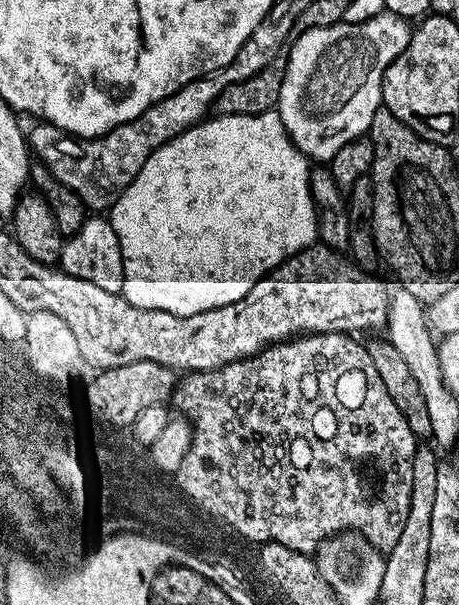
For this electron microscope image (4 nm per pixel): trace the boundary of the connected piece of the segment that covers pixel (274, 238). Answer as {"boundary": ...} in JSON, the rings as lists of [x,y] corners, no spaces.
{"boundary":[[[276,110],[254,114],[253,116],[213,115],[203,122],[193,124],[181,136],[168,140],[142,166],[142,170],[126,186],[116,203],[110,209],[110,219],[118,234],[118,242],[124,259],[124,291],[123,296],[134,306],[146,310],[166,310],[170,314],[189,316],[206,310],[214,310],[218,306],[226,306],[230,302],[238,302],[263,276],[278,267],[283,260],[302,251],[318,240],[318,213],[312,202],[312,191],[308,185],[310,160],[292,144],[282,124],[282,118]]]}

